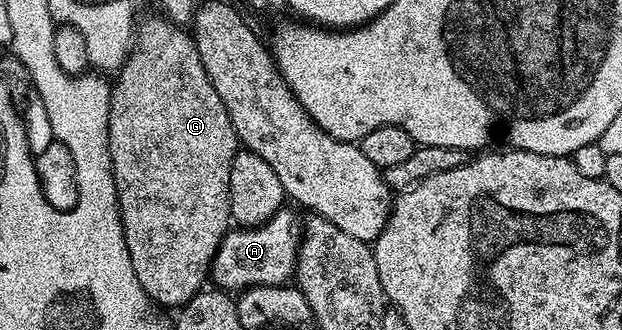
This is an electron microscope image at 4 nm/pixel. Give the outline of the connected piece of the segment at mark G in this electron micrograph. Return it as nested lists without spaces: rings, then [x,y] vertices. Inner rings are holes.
[[[167,17],[159,18],[148,19],[141,27],[139,24],[134,35],[132,50],[128,53],[128,60],[120,66],[119,71],[115,74],[114,82],[111,84],[112,96],[108,106],[108,148],[114,173],[114,185],[120,198],[120,220],[124,226],[126,249],[130,249],[130,261],[134,261],[134,273],[138,273],[138,285],[142,285],[142,289],[148,294],[153,304],[159,305],[161,308],[179,309],[209,282],[212,262],[216,256],[218,245],[230,230],[228,214],[230,209],[228,200],[230,197],[230,165],[234,165],[238,140],[234,125],[230,121],[230,113],[226,113],[226,105],[222,105],[222,97],[218,97],[218,93],[214,93],[214,85],[210,85],[210,77],[206,77],[202,57],[198,57],[198,49],[191,34],[181,24],[174,23]]]

